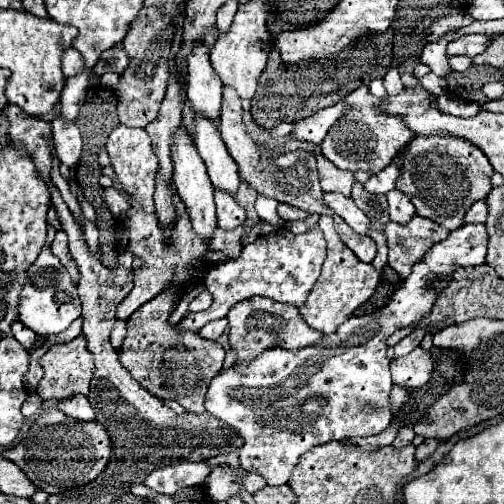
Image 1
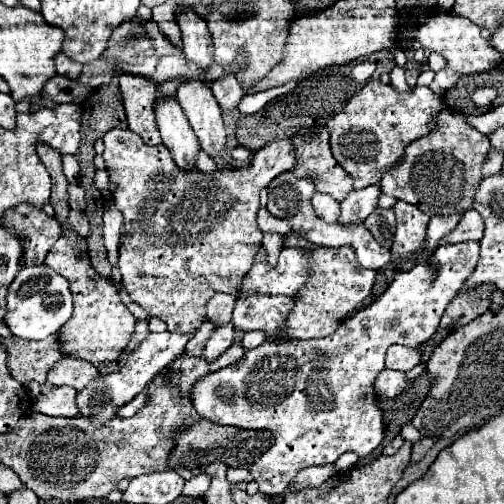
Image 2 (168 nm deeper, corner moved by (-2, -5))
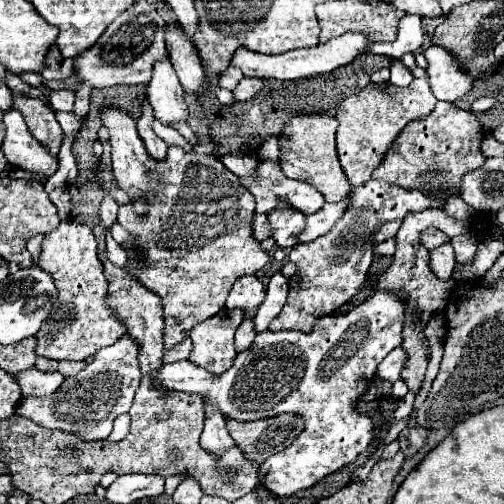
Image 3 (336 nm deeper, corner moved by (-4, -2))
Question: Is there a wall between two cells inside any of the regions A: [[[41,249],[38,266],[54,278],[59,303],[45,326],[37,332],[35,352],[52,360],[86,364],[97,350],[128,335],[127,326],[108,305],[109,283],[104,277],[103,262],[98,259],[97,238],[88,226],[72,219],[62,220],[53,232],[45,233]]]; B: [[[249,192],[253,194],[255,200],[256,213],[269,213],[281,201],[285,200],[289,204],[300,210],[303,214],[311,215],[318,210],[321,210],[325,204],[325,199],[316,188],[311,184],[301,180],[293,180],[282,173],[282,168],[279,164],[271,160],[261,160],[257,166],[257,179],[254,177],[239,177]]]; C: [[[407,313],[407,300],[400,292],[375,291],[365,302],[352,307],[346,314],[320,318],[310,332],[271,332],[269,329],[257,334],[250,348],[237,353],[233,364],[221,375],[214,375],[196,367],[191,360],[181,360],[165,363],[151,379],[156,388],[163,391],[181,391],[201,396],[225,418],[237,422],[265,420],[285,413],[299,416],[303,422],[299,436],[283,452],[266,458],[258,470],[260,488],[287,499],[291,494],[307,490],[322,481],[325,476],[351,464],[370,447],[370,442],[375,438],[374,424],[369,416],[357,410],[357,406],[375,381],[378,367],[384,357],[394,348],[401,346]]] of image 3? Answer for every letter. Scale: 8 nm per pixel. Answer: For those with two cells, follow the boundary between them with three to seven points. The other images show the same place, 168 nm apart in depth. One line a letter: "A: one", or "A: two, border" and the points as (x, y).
A: one
B: one
C: one

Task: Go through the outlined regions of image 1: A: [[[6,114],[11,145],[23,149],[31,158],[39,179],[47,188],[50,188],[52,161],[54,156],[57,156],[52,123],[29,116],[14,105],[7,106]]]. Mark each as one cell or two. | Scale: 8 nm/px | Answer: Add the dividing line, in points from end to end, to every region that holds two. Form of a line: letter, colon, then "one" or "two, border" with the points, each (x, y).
A: one

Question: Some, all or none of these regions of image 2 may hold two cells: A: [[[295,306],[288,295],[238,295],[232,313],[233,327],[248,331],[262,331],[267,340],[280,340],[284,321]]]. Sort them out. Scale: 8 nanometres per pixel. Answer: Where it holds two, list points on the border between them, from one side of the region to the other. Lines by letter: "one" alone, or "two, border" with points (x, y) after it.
A: one

